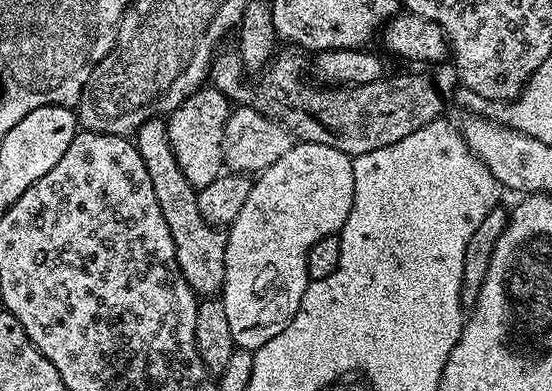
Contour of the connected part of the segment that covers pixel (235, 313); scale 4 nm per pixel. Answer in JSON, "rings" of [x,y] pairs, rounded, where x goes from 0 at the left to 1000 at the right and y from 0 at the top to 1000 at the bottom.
{"rings":[[[536,361],[509,409],[471,435],[457,463],[451,501],[444,522],[437,522],[437,542],[429,542],[409,591],[408,716],[400,760],[428,887],[457,900],[469,895],[487,880],[502,849],[516,849],[533,813],[556,744],[560,634],[589,604],[612,601],[632,552],[632,532],[639,532],[643,473],[636,407],[638,396],[611,389],[611,379],[596,379],[596,368]]]}

